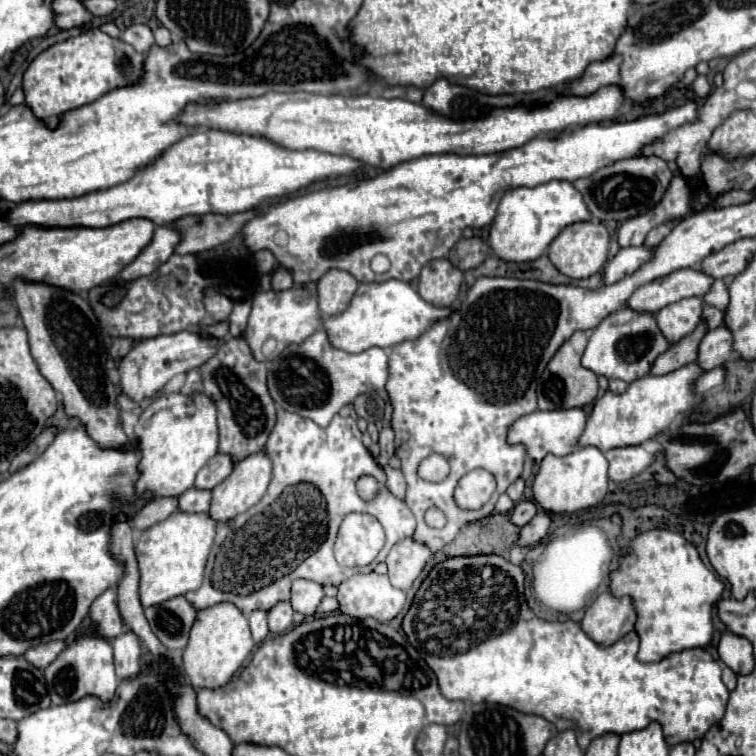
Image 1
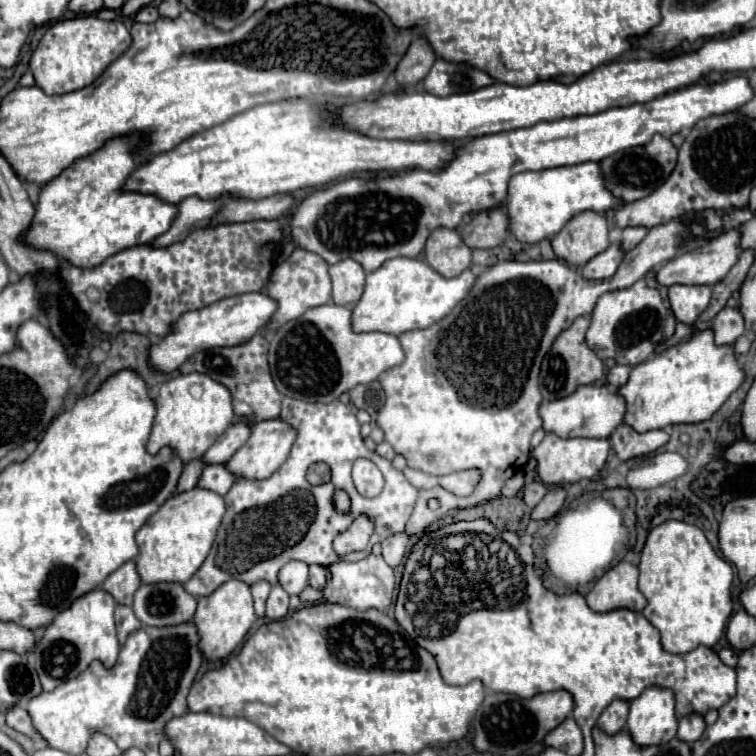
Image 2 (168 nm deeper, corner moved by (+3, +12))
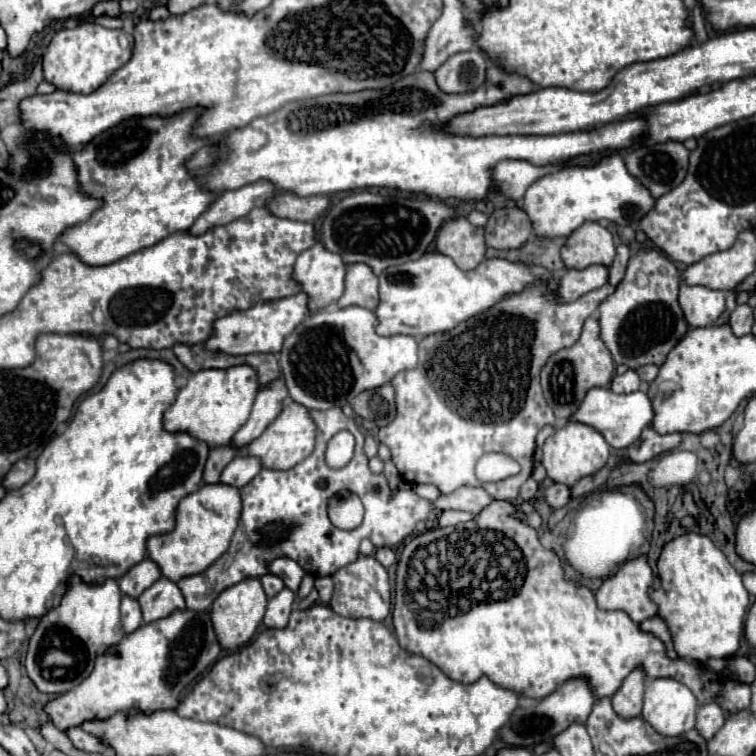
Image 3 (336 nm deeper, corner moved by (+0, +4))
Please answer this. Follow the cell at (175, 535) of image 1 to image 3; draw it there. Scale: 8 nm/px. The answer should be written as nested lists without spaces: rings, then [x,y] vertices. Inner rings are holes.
[[[203,484],[197,492],[185,496],[181,502],[179,502],[179,508],[177,508],[177,526],[173,532],[167,532],[167,534],[161,534],[161,536],[151,536],[149,542],[147,542],[147,550],[149,550],[149,558],[155,560],[163,572],[163,576],[167,576],[169,580],[181,580],[183,576],[193,576],[193,574],[199,574],[203,570],[207,570],[227,548],[229,548],[229,542],[231,542],[231,536],[239,524],[239,516],[241,516],[241,508],[243,508],[243,502],[241,502],[241,492],[239,488],[235,486],[229,486],[229,484]]]

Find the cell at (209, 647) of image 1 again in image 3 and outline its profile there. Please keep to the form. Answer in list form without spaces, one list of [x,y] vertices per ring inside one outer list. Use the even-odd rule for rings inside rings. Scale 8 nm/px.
[[[245,578],[245,580],[237,582],[237,584],[225,588],[215,598],[213,610],[211,610],[211,620],[215,624],[215,632],[217,632],[219,642],[223,644],[223,648],[235,650],[235,648],[247,644],[253,638],[257,626],[263,620],[265,608],[267,608],[267,594],[265,594],[259,578]]]

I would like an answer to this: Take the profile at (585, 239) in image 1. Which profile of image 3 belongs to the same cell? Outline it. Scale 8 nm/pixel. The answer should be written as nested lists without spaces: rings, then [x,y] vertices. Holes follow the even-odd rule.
[[[585,222],[579,226],[561,248],[561,258],[567,268],[583,270],[591,264],[611,266],[615,258],[615,242],[607,228],[597,222]]]

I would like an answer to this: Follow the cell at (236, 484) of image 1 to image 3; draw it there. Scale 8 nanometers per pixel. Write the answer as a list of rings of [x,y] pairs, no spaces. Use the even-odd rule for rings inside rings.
[[[291,402],[267,426],[267,430],[247,446],[247,454],[259,456],[263,460],[263,466],[267,468],[293,468],[295,464],[299,464],[299,460],[305,460],[313,452],[315,432],[317,432],[317,424],[309,416],[309,410],[297,402]]]

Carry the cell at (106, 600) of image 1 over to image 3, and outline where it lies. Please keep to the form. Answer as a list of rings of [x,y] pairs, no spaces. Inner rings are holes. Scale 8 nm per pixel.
[[[145,558],[139,564],[135,564],[121,580],[119,580],[119,588],[123,594],[129,594],[131,598],[137,598],[143,590],[147,590],[153,582],[157,582],[161,578],[161,570],[159,566],[151,560]]]

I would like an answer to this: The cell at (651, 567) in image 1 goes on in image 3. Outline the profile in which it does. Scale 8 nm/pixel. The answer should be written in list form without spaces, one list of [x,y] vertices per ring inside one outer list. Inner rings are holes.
[[[689,532],[665,544],[657,566],[661,584],[657,590],[651,590],[651,598],[659,606],[659,616],[663,616],[671,628],[677,654],[695,662],[735,656],[743,638],[743,620],[749,606],[749,592],[741,582],[741,574],[727,562],[725,554],[707,536]]]

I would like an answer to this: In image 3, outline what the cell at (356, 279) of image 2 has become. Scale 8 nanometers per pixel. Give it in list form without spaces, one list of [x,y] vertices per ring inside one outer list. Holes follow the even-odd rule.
[[[351,264],[347,268],[347,280],[345,280],[345,292],[337,300],[339,308],[347,306],[361,306],[367,310],[375,310],[379,304],[379,292],[377,292],[377,276],[373,274],[369,264]]]

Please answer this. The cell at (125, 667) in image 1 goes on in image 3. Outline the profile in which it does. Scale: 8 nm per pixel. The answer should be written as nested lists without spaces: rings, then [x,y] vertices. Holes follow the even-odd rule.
[[[123,596],[123,602],[121,602],[121,622],[123,622],[125,632],[133,632],[135,628],[139,628],[143,624],[139,602],[135,598],[131,598],[131,596]]]

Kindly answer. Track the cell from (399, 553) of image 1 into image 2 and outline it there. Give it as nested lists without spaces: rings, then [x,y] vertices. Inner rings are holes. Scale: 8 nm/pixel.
[[[398,532],[398,534],[392,534],[390,538],[386,538],[382,542],[382,556],[384,560],[396,568],[398,564],[404,562],[404,556],[406,556],[406,546],[408,546],[408,536],[404,532]]]

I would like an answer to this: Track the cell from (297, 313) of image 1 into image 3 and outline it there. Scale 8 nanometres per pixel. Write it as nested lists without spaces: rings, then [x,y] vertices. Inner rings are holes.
[[[321,242],[301,252],[299,260],[295,262],[295,280],[299,280],[303,284],[303,292],[311,296],[311,308],[315,310],[339,300],[339,296],[345,290],[345,272],[347,272],[347,264],[341,260],[341,256],[329,252]]]

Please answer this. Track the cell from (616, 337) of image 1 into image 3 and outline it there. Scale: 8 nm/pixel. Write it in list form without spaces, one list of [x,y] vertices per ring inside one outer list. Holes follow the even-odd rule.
[[[643,248],[629,258],[627,272],[615,292],[599,304],[601,336],[615,364],[639,370],[645,364],[661,366],[675,344],[687,334],[689,324],[677,302],[681,272],[671,258],[657,248]]]

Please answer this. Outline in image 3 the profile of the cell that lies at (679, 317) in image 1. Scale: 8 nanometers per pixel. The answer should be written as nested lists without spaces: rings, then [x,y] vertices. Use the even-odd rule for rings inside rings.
[[[683,284],[679,292],[679,304],[691,328],[711,326],[725,312],[725,292],[711,290],[707,286]]]

